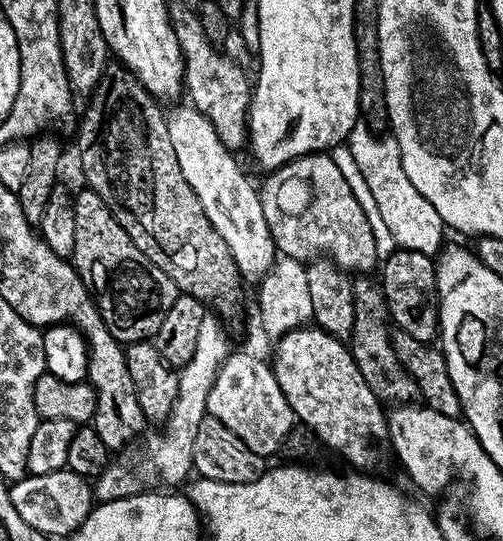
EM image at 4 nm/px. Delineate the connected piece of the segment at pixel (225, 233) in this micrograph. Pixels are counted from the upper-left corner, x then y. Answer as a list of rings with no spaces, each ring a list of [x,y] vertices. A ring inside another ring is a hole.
[[[191,104],[180,106],[170,114],[168,131],[170,144],[174,144],[174,156],[178,156],[178,168],[182,168],[182,176],[186,176],[186,184],[194,188],[194,196],[198,196],[210,224],[214,224],[222,240],[226,240],[241,275],[255,279],[267,274],[278,257],[278,251],[270,236],[266,216],[262,216],[259,189],[254,182],[252,186],[251,180],[240,171],[237,155],[226,149],[222,140],[218,140],[218,132],[214,132],[214,124],[210,124],[210,120]]]

